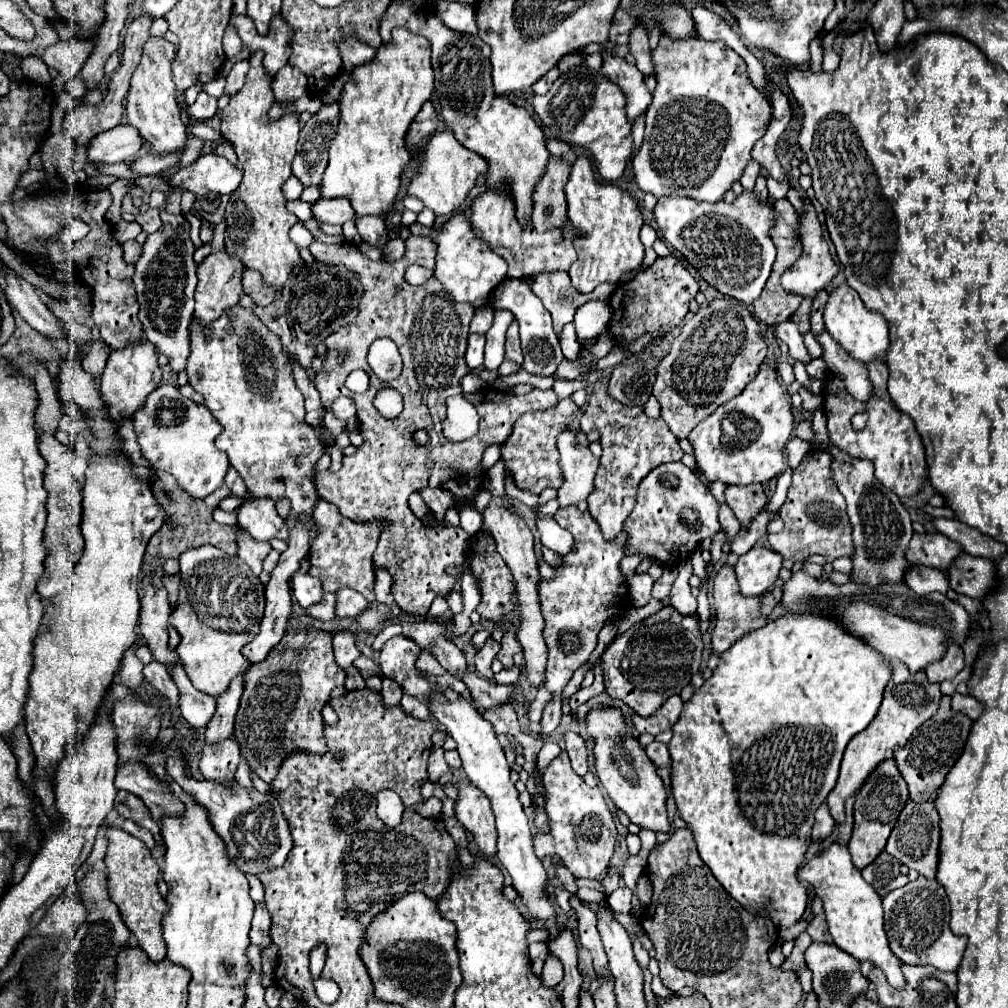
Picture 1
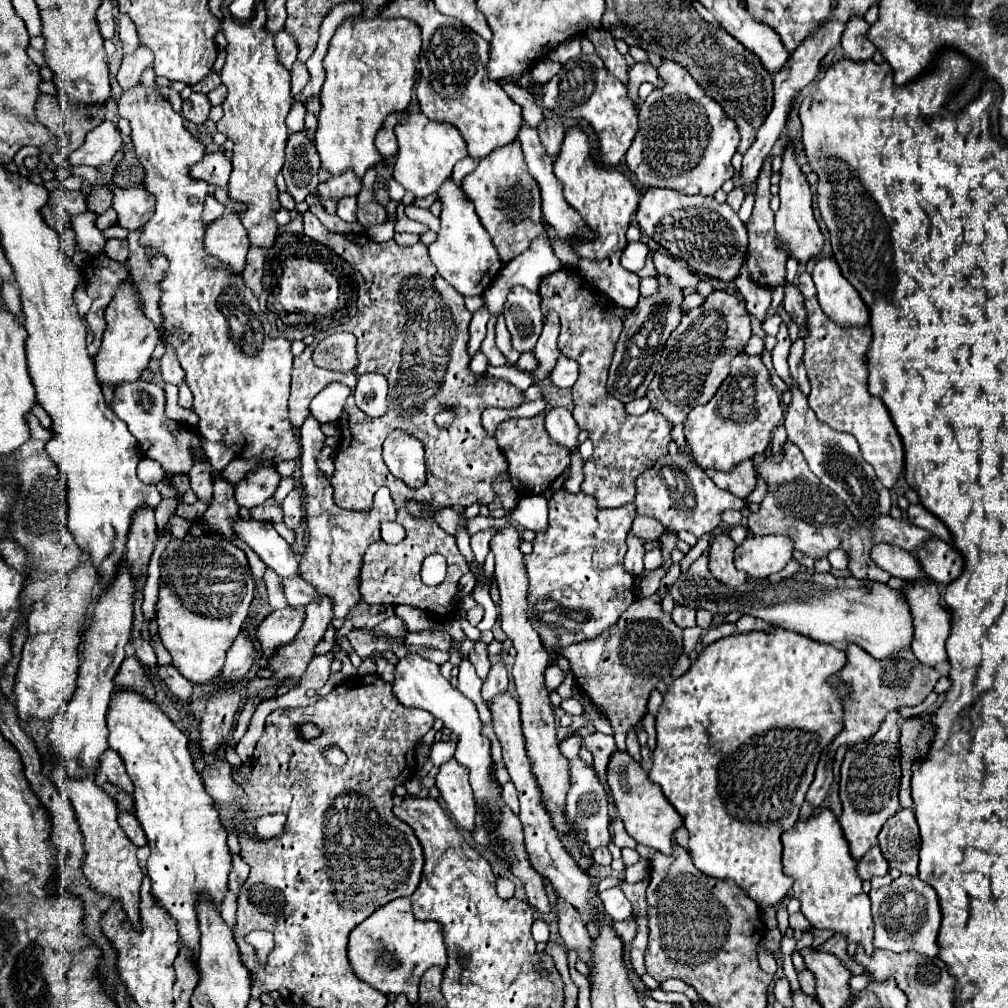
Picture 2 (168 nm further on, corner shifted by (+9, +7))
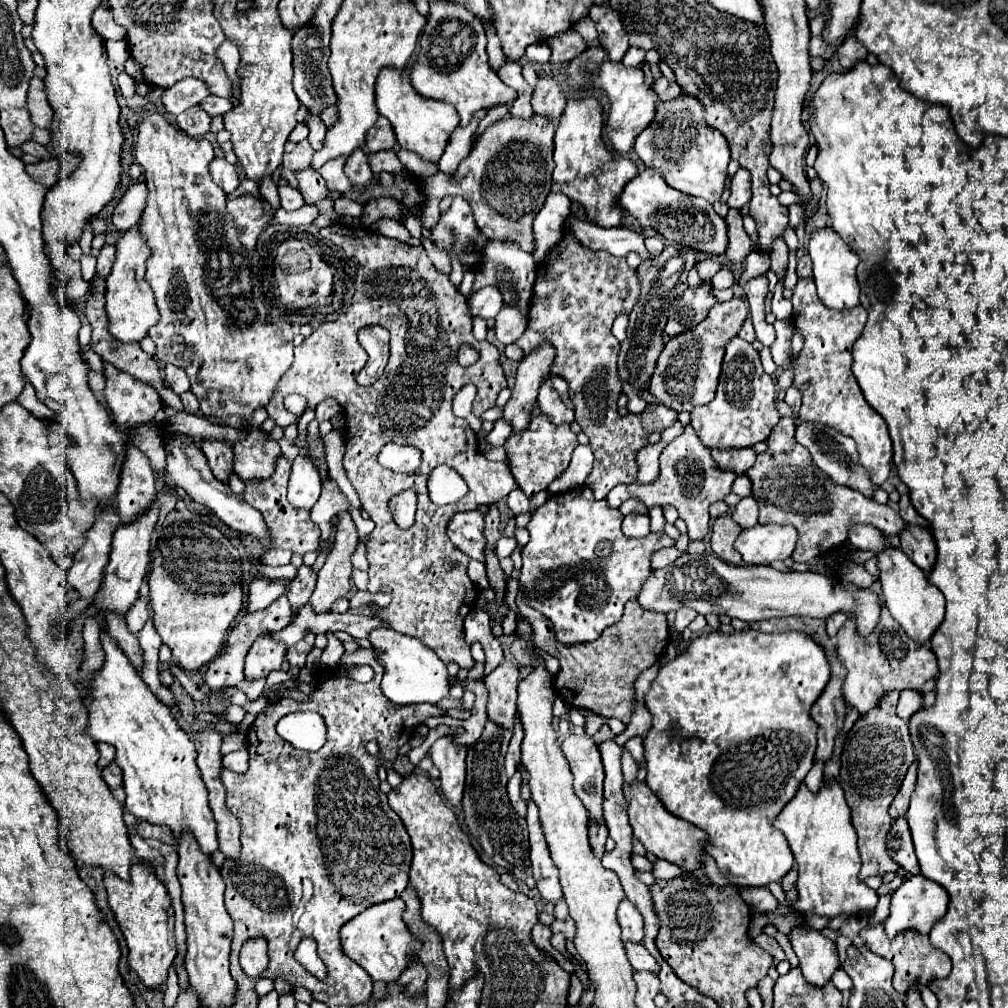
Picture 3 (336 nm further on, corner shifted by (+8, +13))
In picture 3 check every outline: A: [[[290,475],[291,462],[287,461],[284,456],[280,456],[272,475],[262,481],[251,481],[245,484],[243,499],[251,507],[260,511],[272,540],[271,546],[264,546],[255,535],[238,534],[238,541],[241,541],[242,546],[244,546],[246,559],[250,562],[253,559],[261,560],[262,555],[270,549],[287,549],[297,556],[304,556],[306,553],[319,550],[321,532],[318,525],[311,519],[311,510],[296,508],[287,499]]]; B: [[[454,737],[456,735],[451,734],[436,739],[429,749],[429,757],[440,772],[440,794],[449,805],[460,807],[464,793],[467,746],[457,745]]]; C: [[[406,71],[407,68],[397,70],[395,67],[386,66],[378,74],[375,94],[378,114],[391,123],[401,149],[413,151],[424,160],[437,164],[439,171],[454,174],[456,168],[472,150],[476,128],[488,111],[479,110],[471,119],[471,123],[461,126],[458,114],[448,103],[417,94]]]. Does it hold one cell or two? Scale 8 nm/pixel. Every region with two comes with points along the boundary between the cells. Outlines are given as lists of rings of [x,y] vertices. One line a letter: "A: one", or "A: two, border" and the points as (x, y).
A: one
B: one
C: two, border (458, 123), (450, 134), (437, 164)

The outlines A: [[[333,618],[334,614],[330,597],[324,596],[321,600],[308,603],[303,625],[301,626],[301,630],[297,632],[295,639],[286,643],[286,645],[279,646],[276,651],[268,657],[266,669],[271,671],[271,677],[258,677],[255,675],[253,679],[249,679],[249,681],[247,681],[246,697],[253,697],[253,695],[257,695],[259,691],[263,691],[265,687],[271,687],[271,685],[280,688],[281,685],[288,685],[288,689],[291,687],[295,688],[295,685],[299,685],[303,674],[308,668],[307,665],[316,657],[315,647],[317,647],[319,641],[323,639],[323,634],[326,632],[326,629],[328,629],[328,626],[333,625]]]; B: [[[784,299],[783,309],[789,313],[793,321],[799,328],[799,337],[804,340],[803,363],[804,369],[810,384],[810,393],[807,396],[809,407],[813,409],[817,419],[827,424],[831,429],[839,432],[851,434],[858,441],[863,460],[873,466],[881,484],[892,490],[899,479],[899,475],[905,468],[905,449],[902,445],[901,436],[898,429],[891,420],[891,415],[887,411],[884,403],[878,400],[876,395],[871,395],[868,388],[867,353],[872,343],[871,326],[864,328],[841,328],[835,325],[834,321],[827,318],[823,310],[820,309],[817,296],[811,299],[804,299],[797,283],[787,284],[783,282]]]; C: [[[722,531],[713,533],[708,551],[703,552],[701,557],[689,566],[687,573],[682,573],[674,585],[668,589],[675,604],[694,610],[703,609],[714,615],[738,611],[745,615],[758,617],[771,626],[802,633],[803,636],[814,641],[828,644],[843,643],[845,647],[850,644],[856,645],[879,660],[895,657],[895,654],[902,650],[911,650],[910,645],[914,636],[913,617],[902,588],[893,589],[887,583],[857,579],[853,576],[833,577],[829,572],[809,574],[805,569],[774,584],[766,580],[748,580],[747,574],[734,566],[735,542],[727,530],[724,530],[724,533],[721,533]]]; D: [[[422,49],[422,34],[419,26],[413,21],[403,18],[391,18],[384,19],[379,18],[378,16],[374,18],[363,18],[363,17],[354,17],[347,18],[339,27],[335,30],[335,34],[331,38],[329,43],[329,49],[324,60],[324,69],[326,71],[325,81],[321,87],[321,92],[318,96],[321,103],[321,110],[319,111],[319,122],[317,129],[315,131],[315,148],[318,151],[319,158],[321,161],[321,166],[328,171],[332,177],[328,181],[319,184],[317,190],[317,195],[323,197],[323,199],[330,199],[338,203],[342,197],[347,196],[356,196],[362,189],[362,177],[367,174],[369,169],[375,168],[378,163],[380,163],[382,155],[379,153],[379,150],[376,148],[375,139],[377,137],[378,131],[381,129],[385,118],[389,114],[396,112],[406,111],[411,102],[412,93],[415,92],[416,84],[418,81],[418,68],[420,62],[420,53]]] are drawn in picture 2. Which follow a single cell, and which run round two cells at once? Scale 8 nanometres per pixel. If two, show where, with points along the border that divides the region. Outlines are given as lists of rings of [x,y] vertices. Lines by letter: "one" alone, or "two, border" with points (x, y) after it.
A: one
B: two, border (804, 299), (803, 307), (806, 310), (808, 325), (808, 332), (804, 339)
C: two, border (707, 551), (708, 570), (719, 582), (729, 587), (736, 587), (745, 579), (747, 580)
D: two, border (332, 177), (349, 169), (361, 179)

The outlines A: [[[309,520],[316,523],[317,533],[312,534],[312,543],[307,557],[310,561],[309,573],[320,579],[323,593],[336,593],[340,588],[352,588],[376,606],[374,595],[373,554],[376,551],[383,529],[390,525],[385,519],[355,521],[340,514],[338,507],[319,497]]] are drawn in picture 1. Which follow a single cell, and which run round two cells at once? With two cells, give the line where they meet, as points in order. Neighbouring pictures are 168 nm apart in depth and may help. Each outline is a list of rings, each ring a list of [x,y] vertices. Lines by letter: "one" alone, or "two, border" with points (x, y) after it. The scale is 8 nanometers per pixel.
A: one

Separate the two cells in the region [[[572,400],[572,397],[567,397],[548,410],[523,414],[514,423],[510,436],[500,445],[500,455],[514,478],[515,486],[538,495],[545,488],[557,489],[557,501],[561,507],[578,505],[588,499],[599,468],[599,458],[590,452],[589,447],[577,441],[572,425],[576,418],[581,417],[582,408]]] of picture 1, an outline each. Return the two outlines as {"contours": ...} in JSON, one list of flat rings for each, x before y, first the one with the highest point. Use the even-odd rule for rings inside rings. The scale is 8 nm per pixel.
{"contours":[[[567,397,548,410,523,414,514,423,510,436,501,443,502,460,514,478,515,486,520,490,539,495,545,488,558,489,564,483,564,475,559,466,560,453,557,448,557,436,565,428,572,428,574,420,581,417,582,408,572,400,572,397]],[[573,428,560,432,557,448,560,453,559,466,564,475,564,483,557,489,557,501,561,507,578,505,592,493,599,458,590,452,589,447,577,441]]]}

